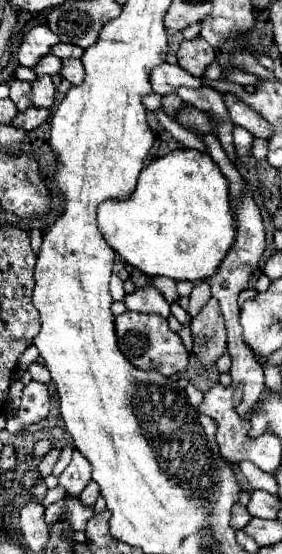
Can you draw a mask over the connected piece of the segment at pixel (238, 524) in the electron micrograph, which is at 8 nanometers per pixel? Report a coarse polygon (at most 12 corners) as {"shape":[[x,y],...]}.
{"shape":[[235,503],[231,527],[235,531],[249,523],[251,515],[241,503]]}

